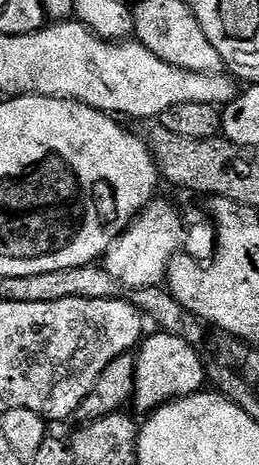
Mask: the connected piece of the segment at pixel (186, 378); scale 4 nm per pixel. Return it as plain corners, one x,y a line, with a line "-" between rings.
154,332
147,337
136,350
136,376
134,377
134,395
132,406
145,412
159,410
167,402
186,398
189,394
199,393
202,385
208,382
208,366
202,363
198,355
199,347
186,342
180,336
165,332

